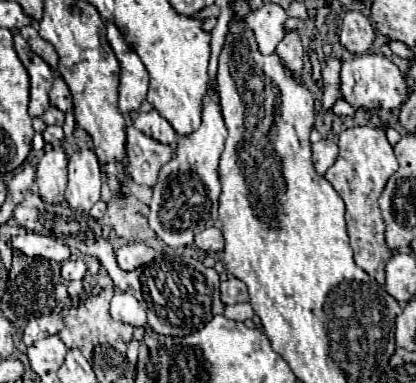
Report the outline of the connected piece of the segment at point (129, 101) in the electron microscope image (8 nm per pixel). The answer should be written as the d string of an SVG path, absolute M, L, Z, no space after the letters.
M106 23L108 27L108 41L120 61L122 73L120 73L120 111L122 113L130 113L130 111L138 111L140 103L146 99L146 91L148 91L148 71L142 65L140 57L128 47L128 43L122 39L120 31L116 29L114 23Z

